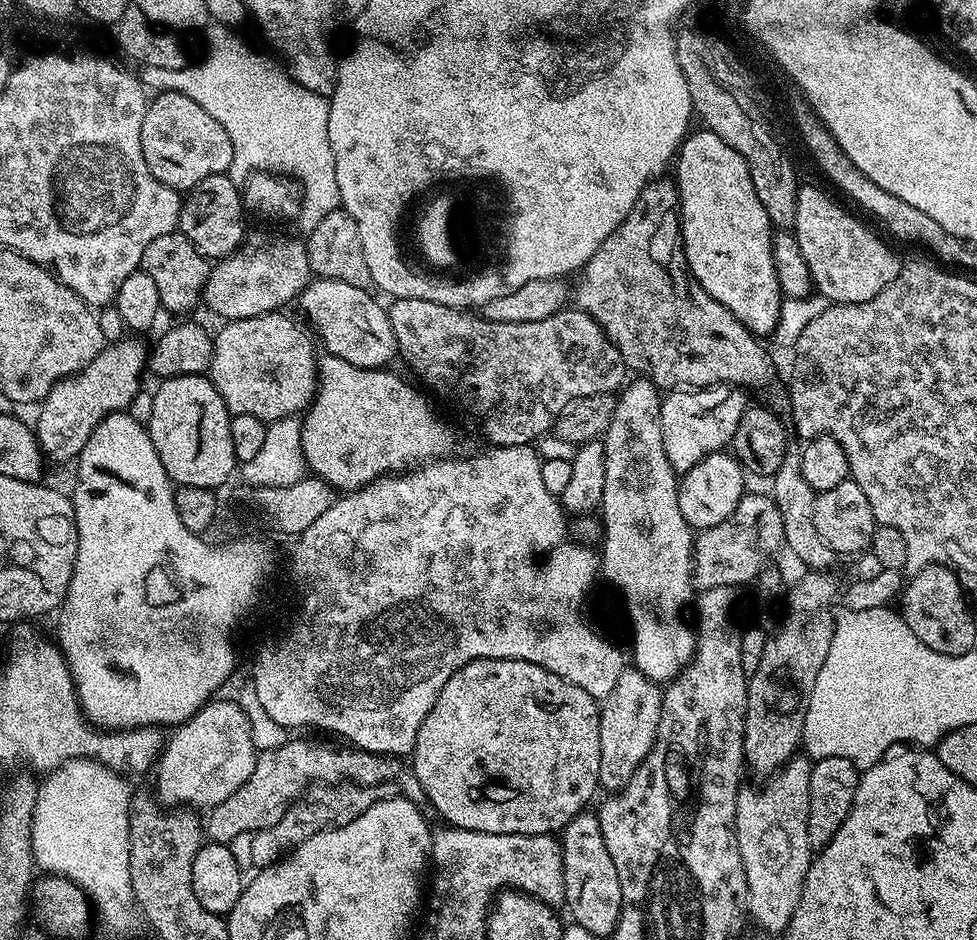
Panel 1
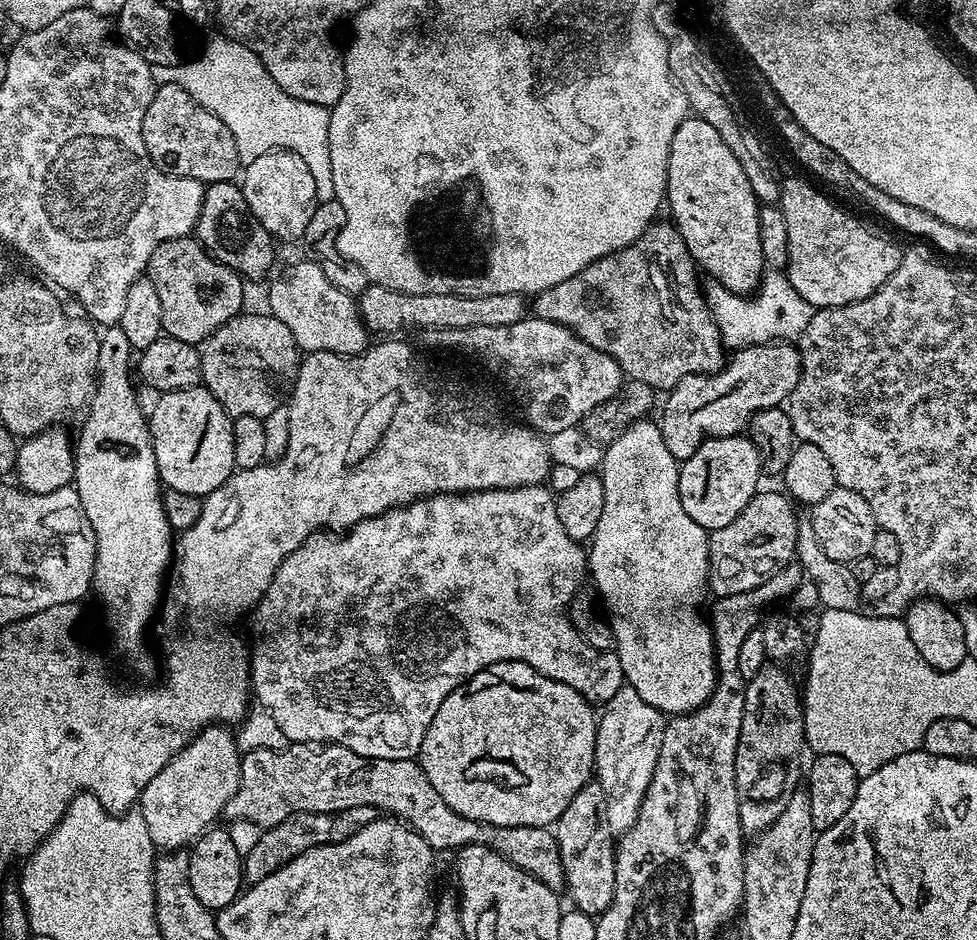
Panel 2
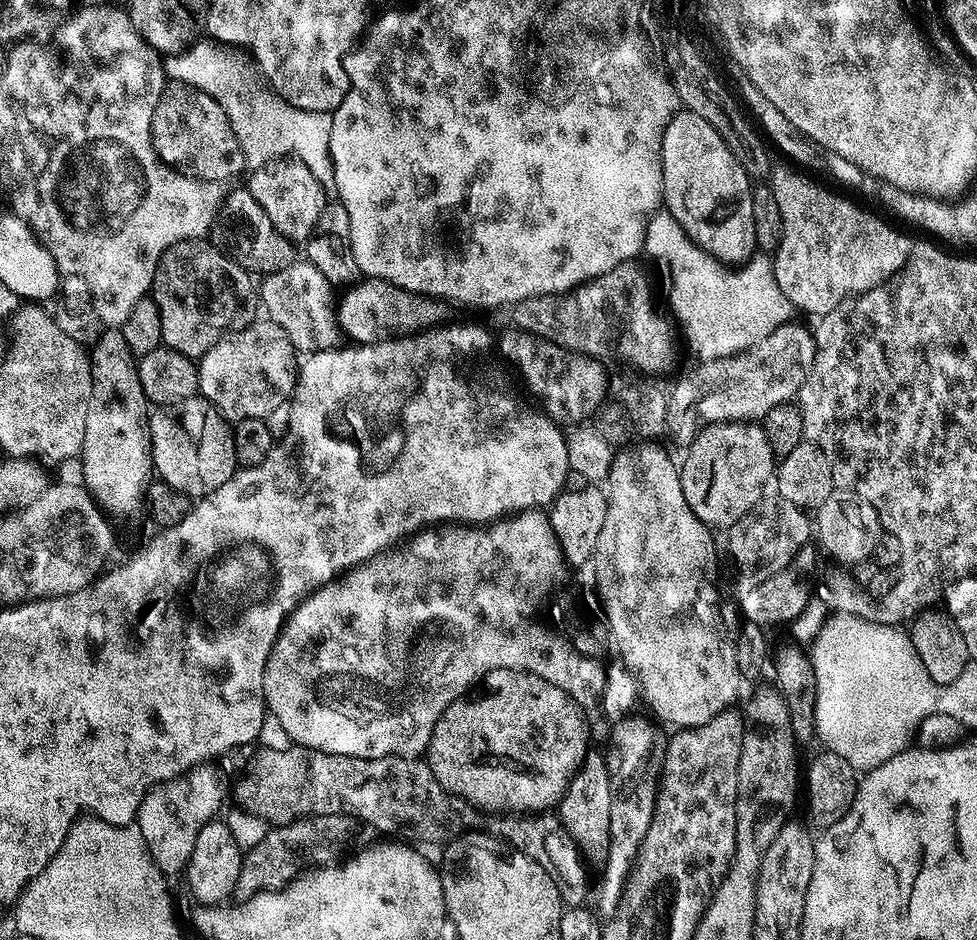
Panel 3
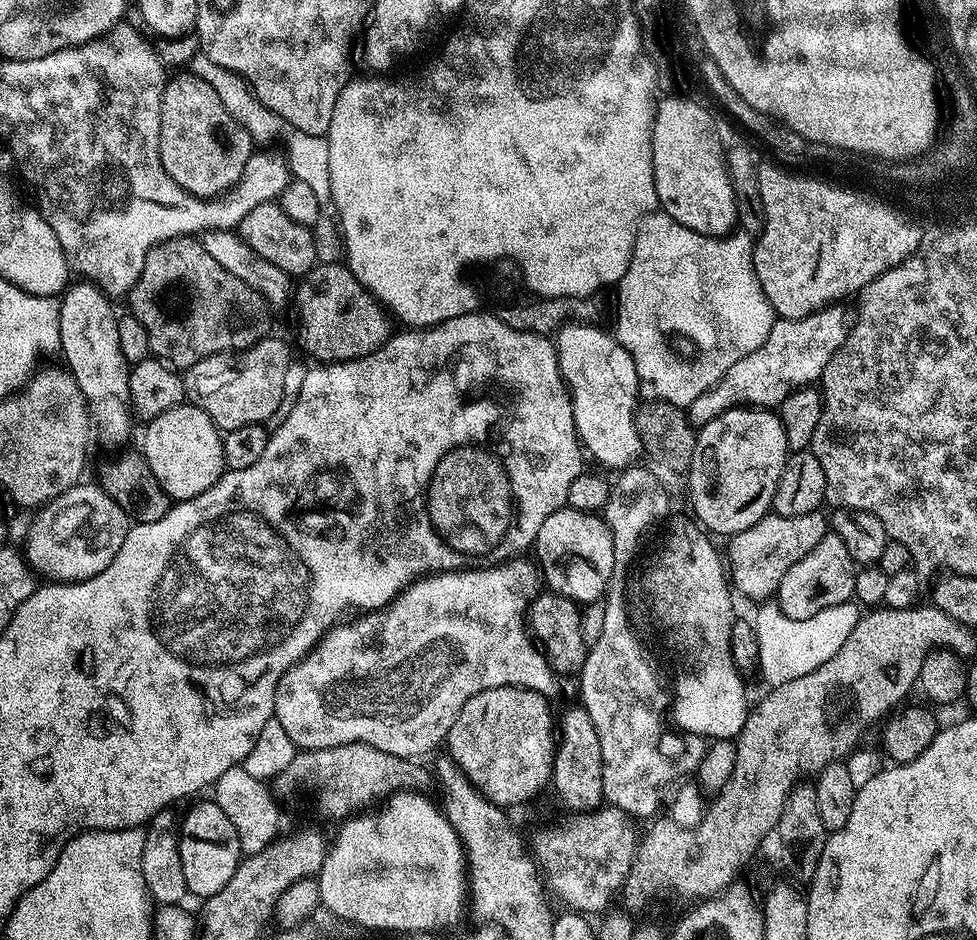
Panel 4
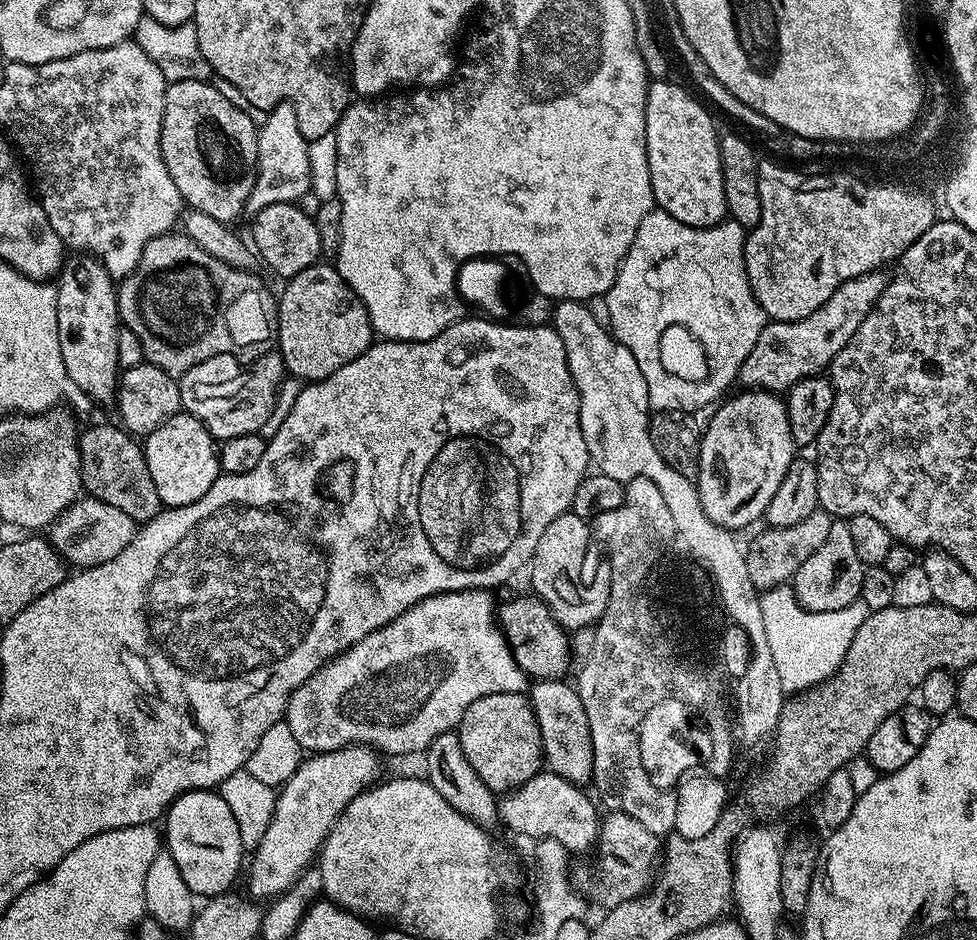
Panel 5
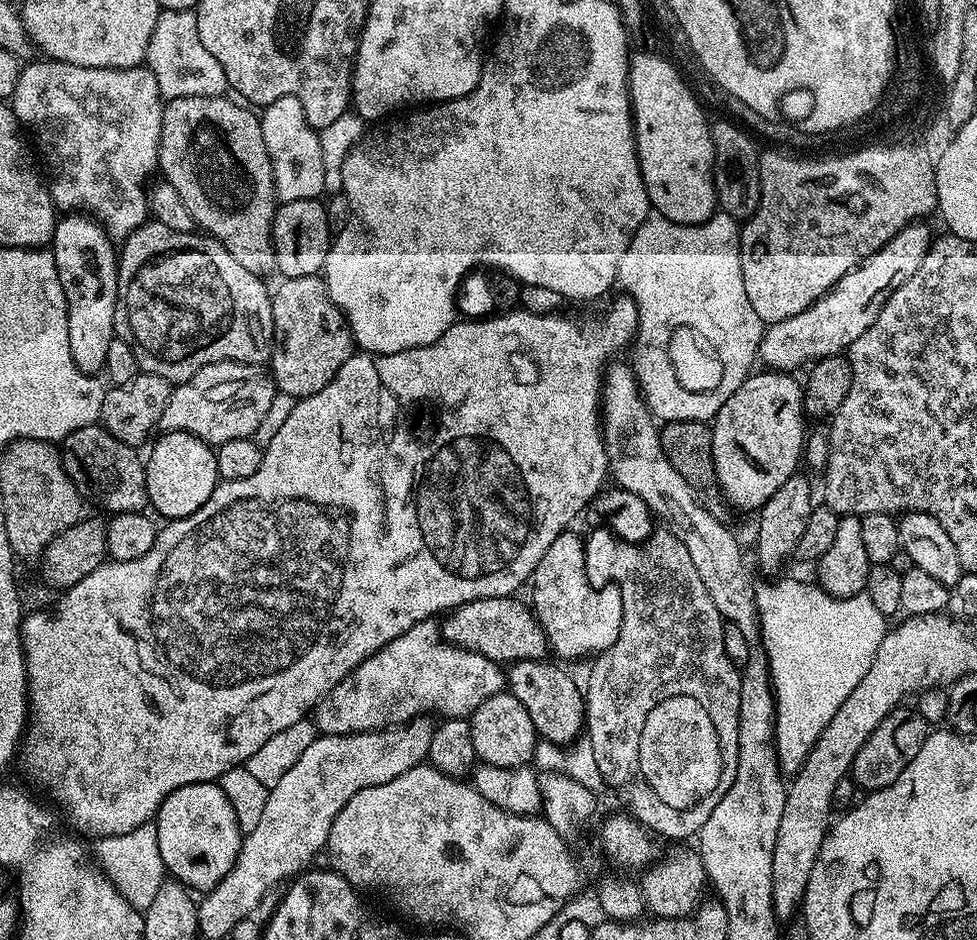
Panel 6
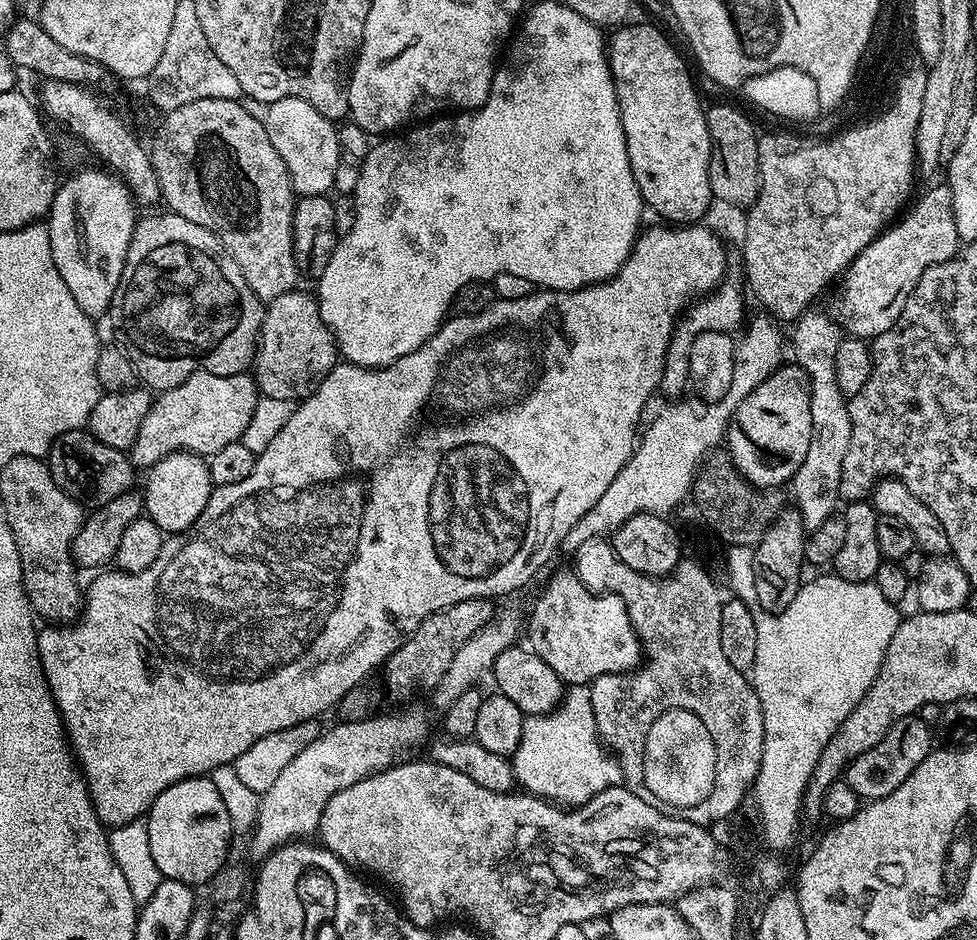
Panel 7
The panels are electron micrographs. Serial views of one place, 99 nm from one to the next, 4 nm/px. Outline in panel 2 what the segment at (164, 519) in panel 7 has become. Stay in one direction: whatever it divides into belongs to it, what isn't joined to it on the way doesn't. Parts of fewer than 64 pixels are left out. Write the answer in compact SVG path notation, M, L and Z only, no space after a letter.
M203 386L162 392L155 397L156 405L147 413L148 433L152 439L152 449L156 459L156 469L165 489L182 490L182 494L194 494L201 498L218 490L237 471L234 462L234 434L232 433L233 417L220 405L218 398L210 394Z

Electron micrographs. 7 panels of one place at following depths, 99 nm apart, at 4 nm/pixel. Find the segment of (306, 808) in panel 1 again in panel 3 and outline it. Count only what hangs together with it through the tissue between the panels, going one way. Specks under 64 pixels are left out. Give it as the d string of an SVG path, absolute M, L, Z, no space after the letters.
M342 815L313 816L307 820L296 820L292 824L269 827L266 838L262 838L258 846L243 853L234 891L235 899L243 902L262 892L276 892L305 870L339 861L340 851L352 840L352 827L352 817Z

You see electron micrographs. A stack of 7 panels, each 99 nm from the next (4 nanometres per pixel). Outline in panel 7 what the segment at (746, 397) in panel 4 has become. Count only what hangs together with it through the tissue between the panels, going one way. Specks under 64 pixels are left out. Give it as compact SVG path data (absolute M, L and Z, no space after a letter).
M940 182L937 188L930 189L914 204L907 209L908 216L901 215L895 223L885 227L843 273L844 285L840 288L840 301L836 304L834 316L849 337L868 342L893 328L902 314L902 306L906 306L906 298L910 298L914 286L918 286L918 278L922 278L930 266L955 256L961 247L947 183Z

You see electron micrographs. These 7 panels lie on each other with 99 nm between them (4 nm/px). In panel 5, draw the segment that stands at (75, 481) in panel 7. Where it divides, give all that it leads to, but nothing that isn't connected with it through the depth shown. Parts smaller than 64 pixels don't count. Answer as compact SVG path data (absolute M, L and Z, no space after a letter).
M96 424L79 433L83 491L93 500L101 500L106 506L122 510L122 514L130 514L134 521L153 520L162 511L162 505L154 478L150 478L150 466L146 466L143 447L123 427L113 424Z

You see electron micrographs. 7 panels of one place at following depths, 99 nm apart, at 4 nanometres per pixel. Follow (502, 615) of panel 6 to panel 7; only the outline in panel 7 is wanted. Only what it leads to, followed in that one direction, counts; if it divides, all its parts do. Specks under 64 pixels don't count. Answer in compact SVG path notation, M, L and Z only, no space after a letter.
M488 598L463 600L450 606L445 612L432 612L428 615L420 623L418 630L414 630L414 634L404 641L401 648L394 650L394 654L382 666L389 694L404 700L407 696L414 695L416 688L435 688L447 670L448 663L454 658L458 646L462 646L466 638L490 623L494 615L492 604L493 601Z

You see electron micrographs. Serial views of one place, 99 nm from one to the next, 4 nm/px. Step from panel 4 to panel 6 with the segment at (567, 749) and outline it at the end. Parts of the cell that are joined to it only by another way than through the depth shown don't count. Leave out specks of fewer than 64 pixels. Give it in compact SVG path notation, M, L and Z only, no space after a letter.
M551 659L543 660L517 660L507 669L506 688L512 693L522 706L526 706L526 714L530 714L530 722L534 722L537 737L549 744L567 746L577 739L585 731L586 721L584 718L584 694L581 685L576 685L576 680L559 663L551 664Z

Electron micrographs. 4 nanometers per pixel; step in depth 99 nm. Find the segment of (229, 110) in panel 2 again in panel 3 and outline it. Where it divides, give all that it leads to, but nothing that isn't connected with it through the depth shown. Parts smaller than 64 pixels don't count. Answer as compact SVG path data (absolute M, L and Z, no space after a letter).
M201 38L182 52L163 57L169 81L180 80L210 94L226 110L230 126L240 143L245 165L263 166L281 158L301 160L318 180L322 194L336 196L334 168L330 158L332 117L326 112L306 112L290 106L262 79L247 51Z

